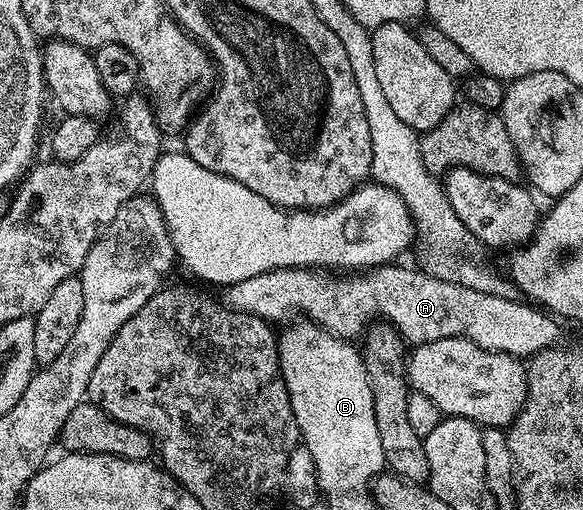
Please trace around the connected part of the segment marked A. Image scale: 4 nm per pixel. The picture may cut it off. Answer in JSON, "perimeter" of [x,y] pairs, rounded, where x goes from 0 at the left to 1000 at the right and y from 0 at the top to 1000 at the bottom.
{"perimeter":[[[690,514],[654,518],[619,537],[475,525],[439,537],[439,545],[419,545],[419,553],[386,559],[384,594],[389,604],[444,620],[458,631],[491,631],[516,616],[551,643],[561,643],[571,659],[602,671],[612,669],[612,659],[619,661],[647,620],[655,625],[650,629],[686,653],[703,678],[748,671],[755,663],[803,663],[830,686],[907,702],[962,669],[962,633],[928,602],[894,586],[873,588],[868,576],[825,573],[775,549],[756,549],[731,533],[695,525]]]}

